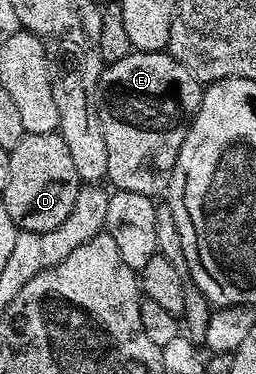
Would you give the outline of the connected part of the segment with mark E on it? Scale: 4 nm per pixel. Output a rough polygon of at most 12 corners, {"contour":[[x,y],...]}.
{"contour":[[172,54],[99,77],[106,181],[166,191],[204,87]]}

